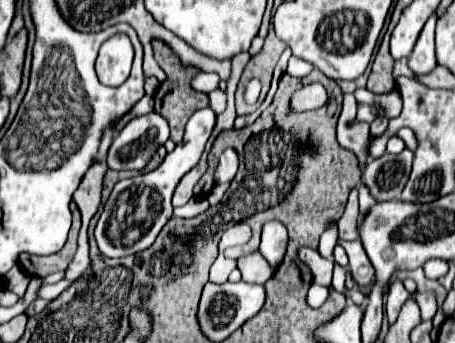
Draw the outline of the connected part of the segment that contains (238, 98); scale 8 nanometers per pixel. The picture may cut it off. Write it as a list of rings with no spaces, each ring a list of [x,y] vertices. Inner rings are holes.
[[[269,34],[269,38],[265,38],[265,44],[261,48],[261,52],[257,56],[251,56],[251,60],[247,62],[243,74],[241,74],[241,80],[239,80],[239,86],[237,86],[237,92],[235,92],[235,104],[237,104],[237,114],[251,114],[253,110],[257,110],[269,90],[269,82],[271,82],[271,76],[273,76],[273,68],[281,56],[281,52],[285,50],[285,44],[279,40],[279,38],[273,38],[273,34]],[[251,78],[259,78],[261,84],[263,84],[263,90],[261,90],[261,96],[259,96],[259,102],[255,106],[247,106],[245,100],[243,100],[243,90],[247,86],[247,82]]]

